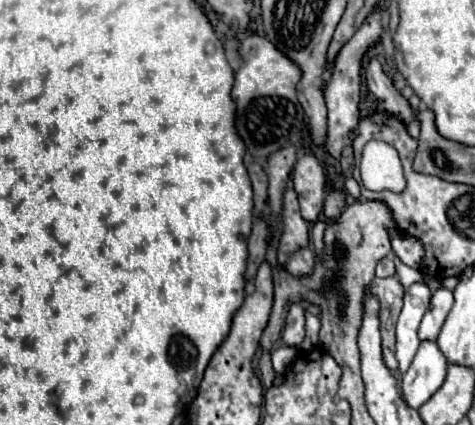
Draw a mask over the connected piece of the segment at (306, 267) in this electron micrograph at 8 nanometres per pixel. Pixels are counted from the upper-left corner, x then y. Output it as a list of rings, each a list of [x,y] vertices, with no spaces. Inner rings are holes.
[[[299,248],[285,264],[287,272],[291,272],[293,276],[305,276],[311,274],[315,264],[315,254],[309,248]]]

